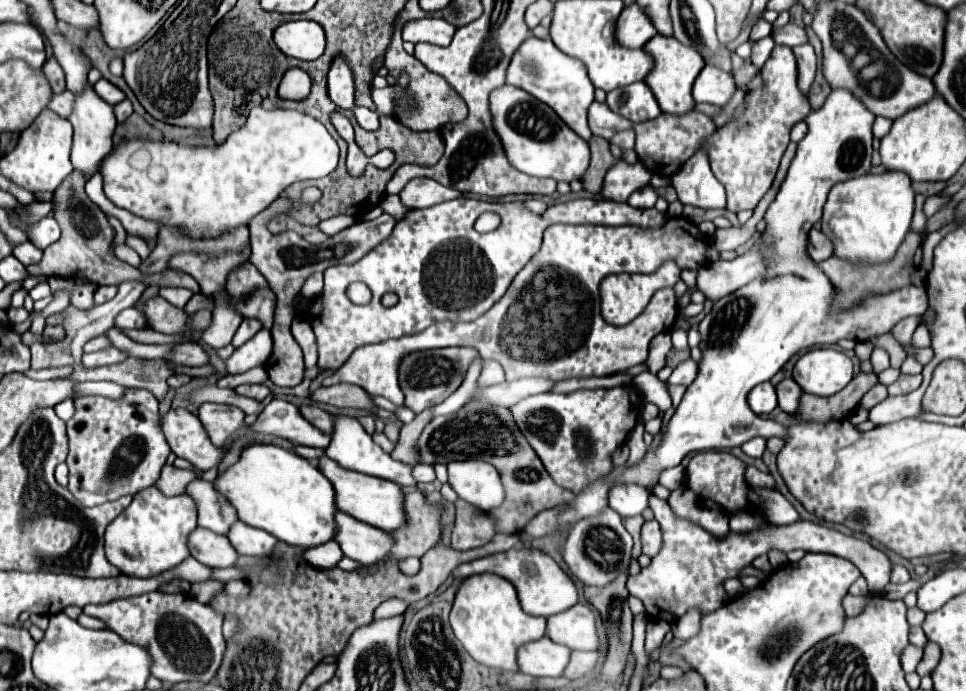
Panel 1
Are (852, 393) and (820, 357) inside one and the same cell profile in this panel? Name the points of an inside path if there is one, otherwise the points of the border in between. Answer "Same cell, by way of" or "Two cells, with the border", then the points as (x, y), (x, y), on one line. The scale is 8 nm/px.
Two cells, with the border (804, 393), (822, 397), (833, 396), (833, 394), (843, 390), (854, 376)

